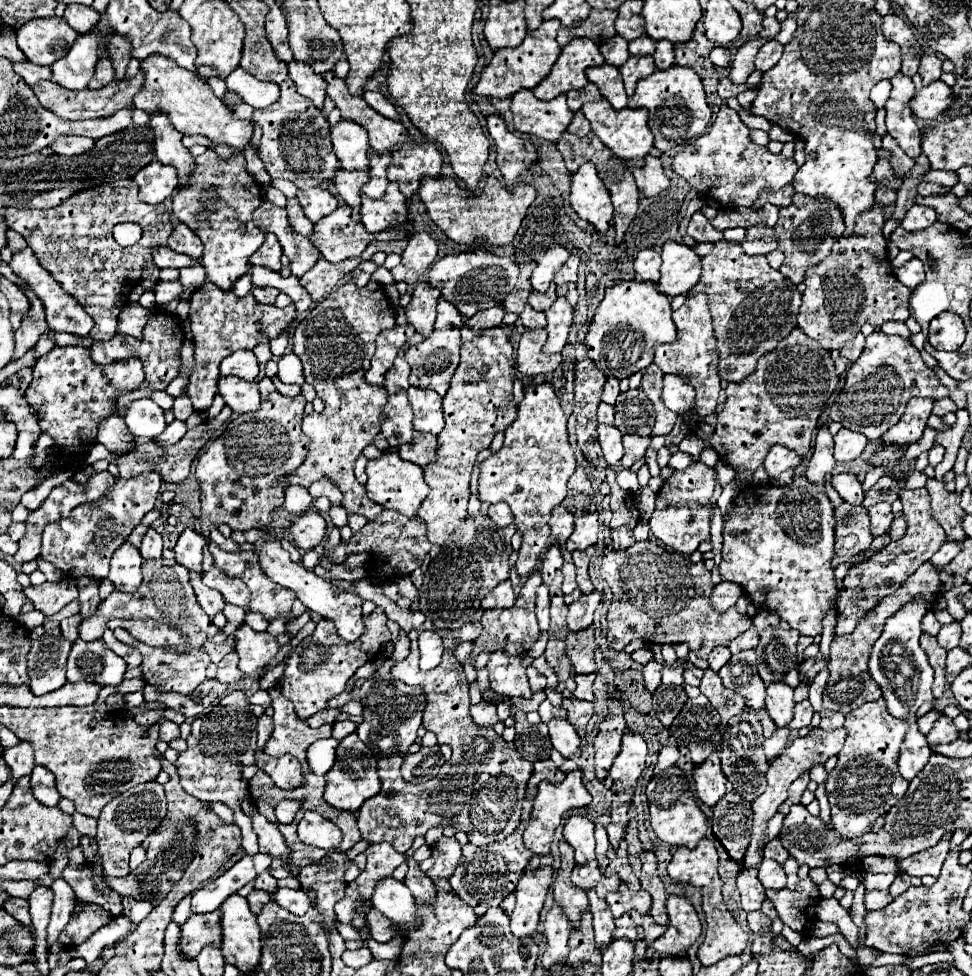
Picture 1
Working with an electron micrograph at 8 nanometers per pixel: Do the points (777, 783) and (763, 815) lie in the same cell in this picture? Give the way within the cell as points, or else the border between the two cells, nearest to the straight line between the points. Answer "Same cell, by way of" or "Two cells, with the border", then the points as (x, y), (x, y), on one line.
Same cell, by way of (768, 798)

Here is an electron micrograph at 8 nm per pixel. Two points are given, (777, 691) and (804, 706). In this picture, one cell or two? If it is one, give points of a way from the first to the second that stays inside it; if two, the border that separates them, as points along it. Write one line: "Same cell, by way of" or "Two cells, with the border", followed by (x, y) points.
Two cells, with the border (788, 727), (788, 724), (790, 724), (792, 718), (794, 717), (795, 703)

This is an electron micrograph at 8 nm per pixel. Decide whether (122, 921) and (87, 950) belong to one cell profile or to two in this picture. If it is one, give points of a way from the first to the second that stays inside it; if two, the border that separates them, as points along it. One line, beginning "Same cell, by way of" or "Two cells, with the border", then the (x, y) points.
Same cell, by way of (118, 930)

